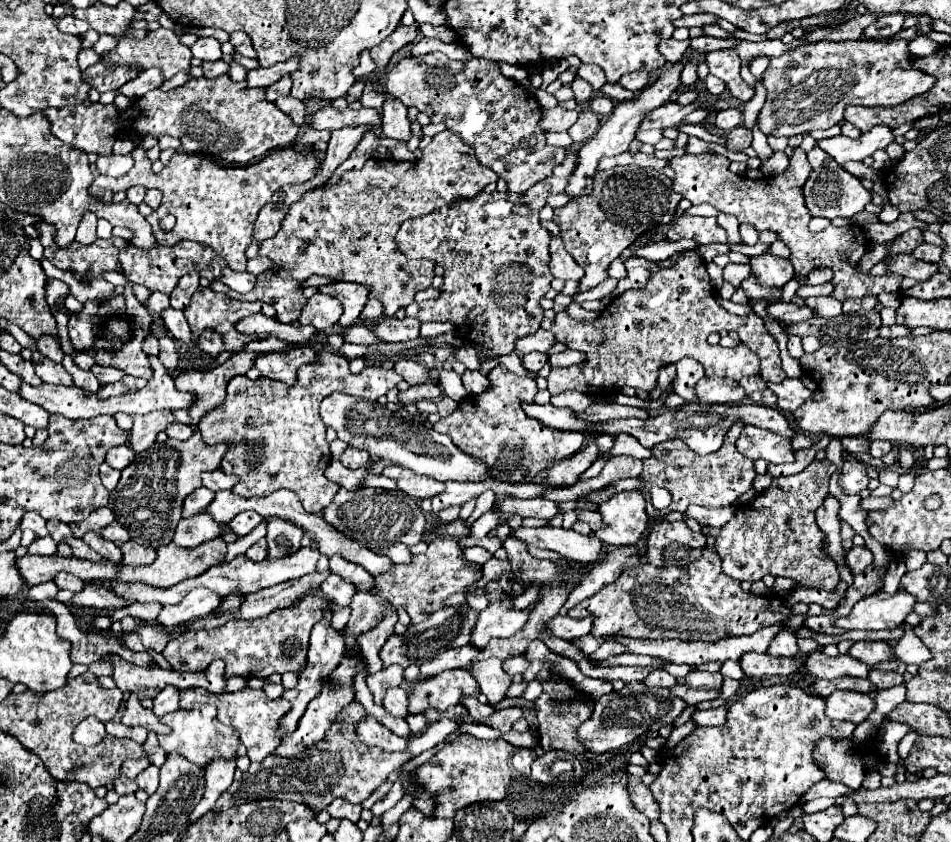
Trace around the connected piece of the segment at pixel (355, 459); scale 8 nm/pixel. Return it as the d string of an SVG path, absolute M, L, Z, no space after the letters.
M347 447L347 449L341 453L339 461L341 461L345 467L349 467L349 469L357 469L357 467L365 467L365 465L367 465L369 455L367 455L367 451L361 451L361 449L355 449L355 447Z

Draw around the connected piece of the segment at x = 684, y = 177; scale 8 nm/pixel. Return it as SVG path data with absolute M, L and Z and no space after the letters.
M797 147L789 159L789 167L781 175L769 175L761 179L749 179L745 175L737 175L729 171L729 159L723 155L683 155L669 161L669 167L675 171L673 189L689 199L693 205L709 203L715 209L735 215L739 223L753 223L757 231L775 231L779 239L791 249L789 261L795 267L795 273L807 275L815 267L831 267L835 271L833 277L833 297L843 301L849 297L865 297L879 295L883 291L897 293L901 289L901 275L885 273L883 277L871 277L859 271L859 259L867 249L867 237L861 227L837 227L829 225L820 232L809 231L809 209L803 199L803 185L809 179L811 165L805 157L805 151Z

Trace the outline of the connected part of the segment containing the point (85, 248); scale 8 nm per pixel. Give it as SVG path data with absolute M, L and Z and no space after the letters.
M37 223L41 231L41 245L45 247L45 259L49 259L55 267L71 273L87 273L87 281L93 277L101 277L105 271L119 271L119 251L127 247L127 241L121 237L97 239L91 245L71 243L71 247L61 249L55 247L53 233L55 227L47 227L45 223Z

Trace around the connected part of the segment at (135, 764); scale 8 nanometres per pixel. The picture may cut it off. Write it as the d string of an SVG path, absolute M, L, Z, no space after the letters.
M133 759L133 761L125 761L121 767L121 773L129 779L135 779L141 771L145 771L151 763L147 759Z

